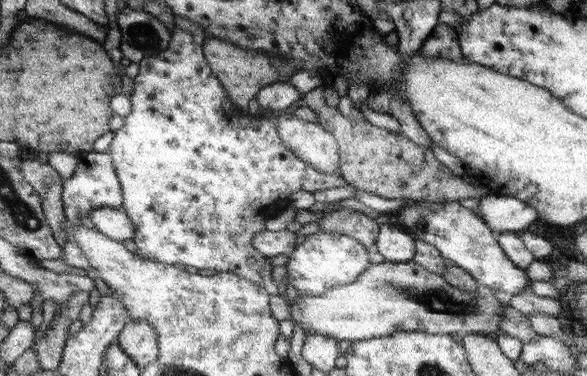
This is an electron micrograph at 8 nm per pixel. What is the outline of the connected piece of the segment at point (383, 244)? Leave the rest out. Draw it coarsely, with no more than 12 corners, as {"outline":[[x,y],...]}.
{"outline":[[383,222],[378,253],[391,262],[411,262],[415,237],[394,222]]}

